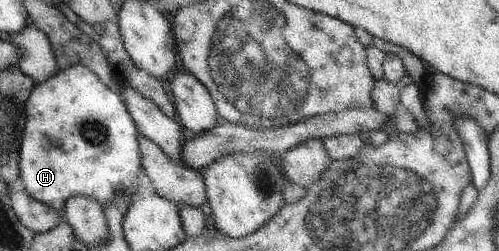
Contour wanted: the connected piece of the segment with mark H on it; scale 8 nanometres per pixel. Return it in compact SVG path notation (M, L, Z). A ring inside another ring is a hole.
M83 65L57 71L50 79L35 85L26 100L17 184L34 199L59 212L74 196L93 197L102 205L109 204L114 194L128 196L132 201L138 191L142 169L138 136L136 122L119 93L107 88L95 73Z

